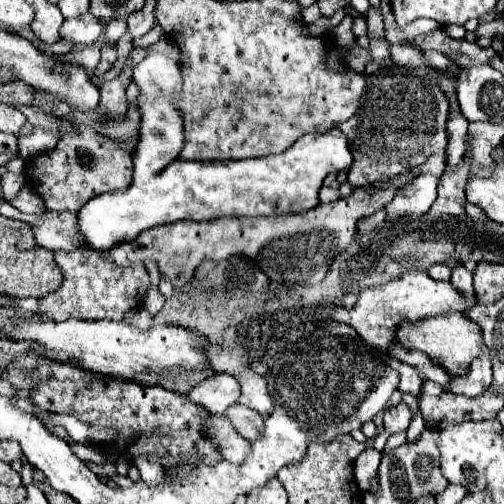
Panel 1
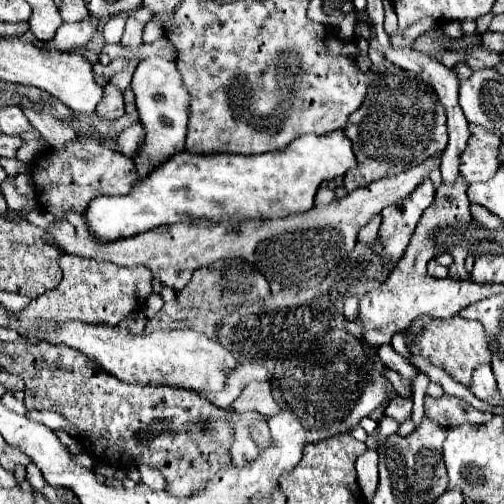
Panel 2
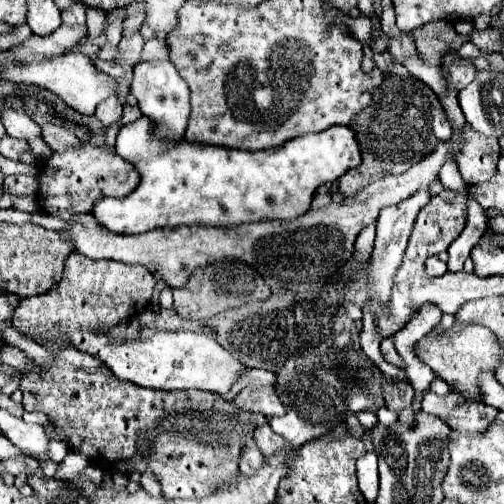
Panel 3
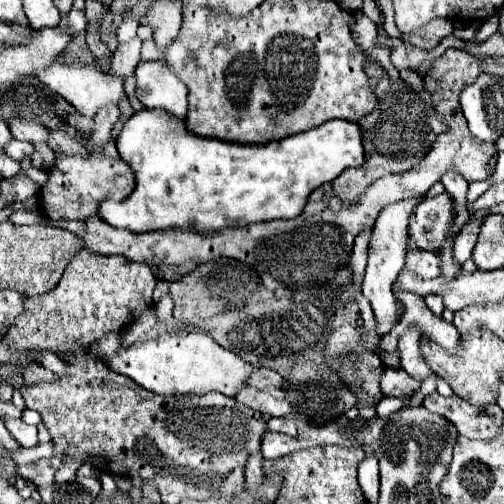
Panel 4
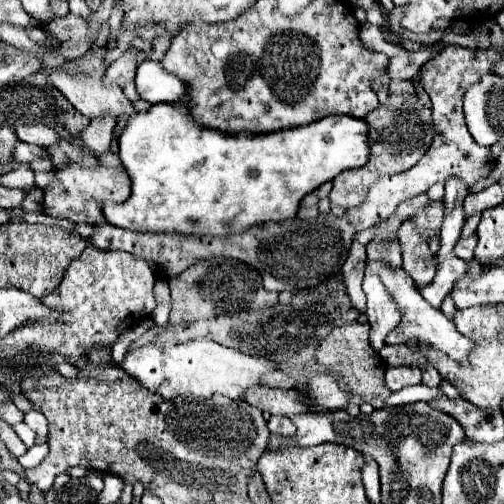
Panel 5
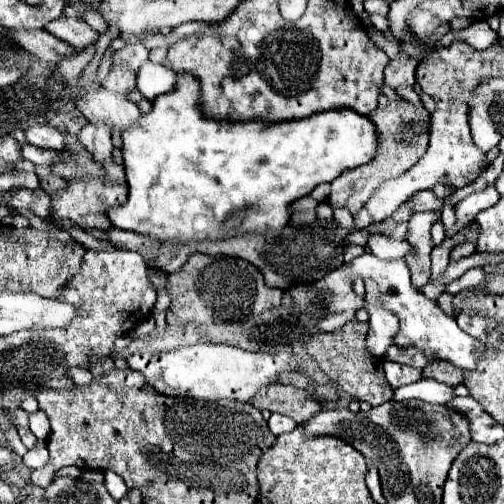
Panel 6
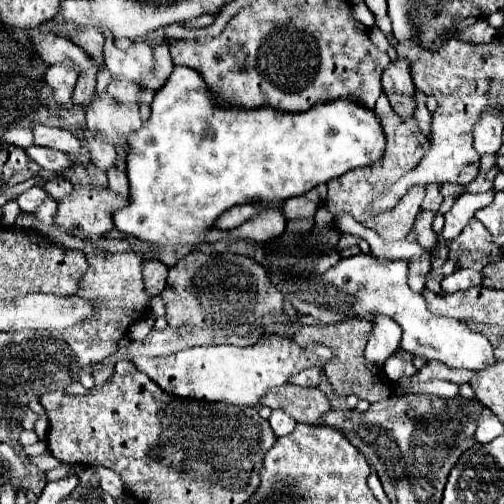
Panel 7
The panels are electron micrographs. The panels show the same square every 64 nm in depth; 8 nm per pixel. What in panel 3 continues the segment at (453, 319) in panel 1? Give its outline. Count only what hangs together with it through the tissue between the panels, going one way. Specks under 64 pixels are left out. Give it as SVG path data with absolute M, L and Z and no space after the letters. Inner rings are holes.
M454 324L446 332L430 332L416 344L416 356L428 364L440 378L444 378L456 390L466 390L472 396L480 398L478 390L478 374L482 370L494 372L496 364L502 358L502 346L498 344L496 336L480 326L480 324Z

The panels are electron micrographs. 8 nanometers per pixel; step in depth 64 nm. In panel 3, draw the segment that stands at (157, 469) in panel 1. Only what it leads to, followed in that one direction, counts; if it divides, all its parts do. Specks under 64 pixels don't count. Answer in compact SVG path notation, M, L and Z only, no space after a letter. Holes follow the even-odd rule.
M144 472L144 474L142 474L140 486L142 486L148 494L152 494L152 496L160 496L160 494L162 494L162 492L160 492L160 482L156 480L156 476L152 476L152 472Z

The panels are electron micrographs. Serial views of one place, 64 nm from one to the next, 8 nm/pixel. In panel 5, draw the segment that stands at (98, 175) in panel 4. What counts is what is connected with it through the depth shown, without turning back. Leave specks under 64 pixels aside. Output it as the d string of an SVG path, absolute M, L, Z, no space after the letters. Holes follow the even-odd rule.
M62 164L56 168L56 180L44 188L44 214L54 218L68 218L72 222L86 222L86 224L102 224L106 218L102 216L104 202L124 202L130 196L132 180L126 168L112 168L98 164L88 168L84 164Z

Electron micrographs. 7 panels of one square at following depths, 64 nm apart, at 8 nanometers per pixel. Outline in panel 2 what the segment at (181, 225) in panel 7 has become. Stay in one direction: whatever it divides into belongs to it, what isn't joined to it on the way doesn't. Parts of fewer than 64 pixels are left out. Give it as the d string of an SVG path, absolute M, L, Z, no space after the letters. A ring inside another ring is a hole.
M132 124L130 128L126 128L120 136L118 136L118 148L122 154L128 154L128 156L136 156L138 154L138 146L142 144L142 138L144 138L144 128L142 124ZM332 130L322 136L304 134L280 152L258 156L198 156L180 152L158 166L146 180L137 180L130 194L94 198L84 216L88 230L100 242L114 242L164 224L198 218L210 218L212 222L282 218L310 210L318 186L324 180L346 174L354 166L356 158L344 130Z

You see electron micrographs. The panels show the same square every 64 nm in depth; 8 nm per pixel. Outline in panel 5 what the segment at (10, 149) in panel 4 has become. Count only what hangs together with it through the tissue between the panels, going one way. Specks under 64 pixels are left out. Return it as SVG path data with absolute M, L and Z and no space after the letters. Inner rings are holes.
M16 142L16 146L14 146L14 160L16 162L32 162L34 158L40 158L44 154L46 154L46 150L40 146L24 144L24 142Z

